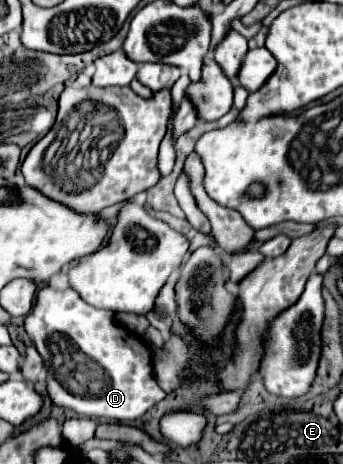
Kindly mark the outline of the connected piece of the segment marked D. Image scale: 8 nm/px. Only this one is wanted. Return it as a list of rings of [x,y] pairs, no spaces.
[[[45,286],[37,294],[37,302],[25,318],[25,330],[29,332],[37,352],[41,354],[47,370],[47,392],[55,404],[61,408],[69,408],[81,416],[101,418],[109,422],[127,422],[139,420],[151,406],[165,398],[165,392],[153,378],[151,366],[151,348],[147,342],[139,342],[135,334],[127,334],[123,326],[117,326],[111,320],[113,312],[99,310],[81,300],[81,296],[73,290],[53,290]]]

